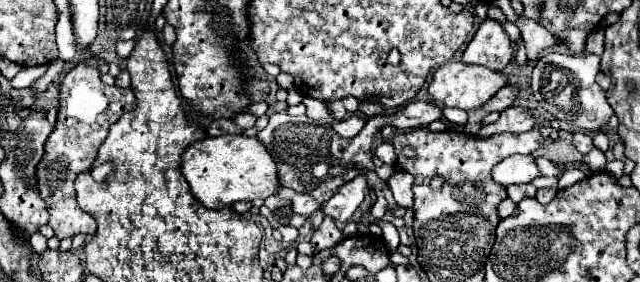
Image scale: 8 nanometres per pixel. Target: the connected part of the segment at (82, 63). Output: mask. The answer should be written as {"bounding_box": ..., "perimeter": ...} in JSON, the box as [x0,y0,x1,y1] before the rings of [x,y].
{"bounding_box":[36,57,136,239],"perimeter":[[[82,57],[76,63],[76,67],[72,67],[62,79],[58,119],[52,133],[46,139],[44,157],[36,165],[36,185],[40,197],[48,205],[48,225],[52,227],[58,239],[74,237],[78,233],[92,235],[96,231],[96,221],[92,219],[92,215],[82,211],[76,203],[74,181],[82,171],[90,169],[90,165],[94,163],[98,147],[106,139],[110,125],[116,123],[122,117],[122,113],[132,111],[134,105],[136,101],[130,89],[108,87],[102,83],[94,57]]]}

